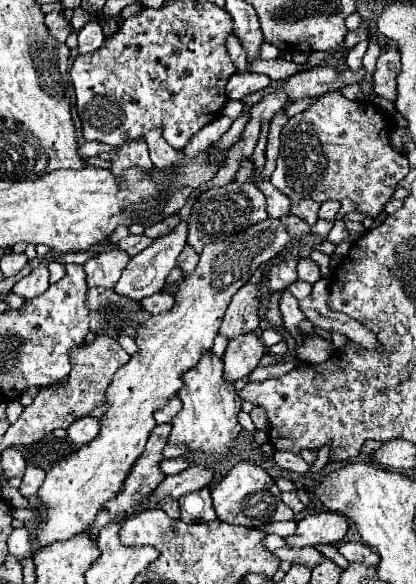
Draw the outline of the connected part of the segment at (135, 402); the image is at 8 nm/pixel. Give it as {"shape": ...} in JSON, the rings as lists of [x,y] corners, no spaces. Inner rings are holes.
{"shape":[[[267,218],[259,222],[259,226],[249,226],[227,242],[215,242],[203,248],[193,276],[179,284],[175,306],[169,312],[151,316],[149,322],[143,324],[139,338],[135,338],[139,354],[131,356],[131,360],[117,370],[107,388],[107,402],[111,406],[103,414],[99,438],[79,448],[69,460],[57,462],[47,472],[45,482],[39,488],[39,496],[47,508],[47,522],[43,520],[37,528],[37,540],[41,546],[81,534],[93,522],[99,506],[119,492],[127,470],[131,470],[155,428],[155,410],[165,406],[169,398],[181,390],[183,374],[201,360],[203,352],[211,350],[227,302],[245,284],[235,282],[235,278],[251,276],[261,264],[275,258],[289,240],[291,236],[279,220]]]}

